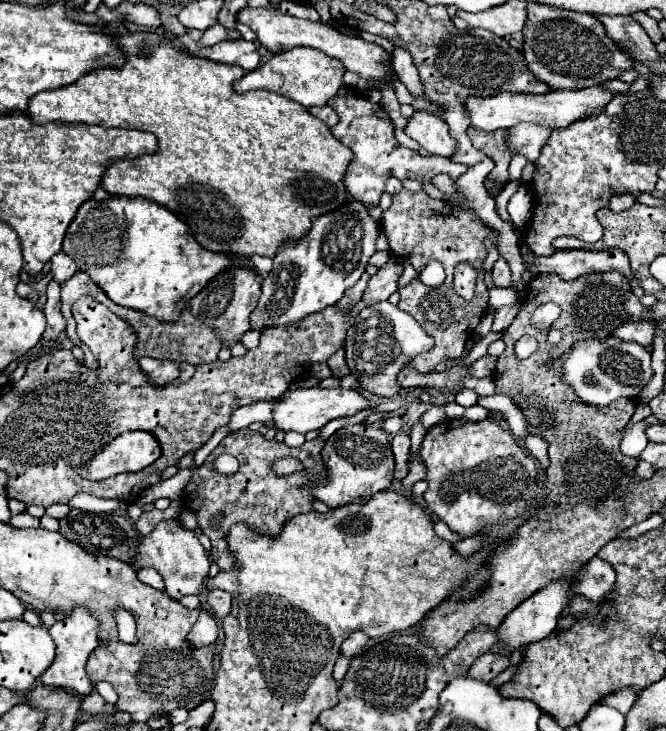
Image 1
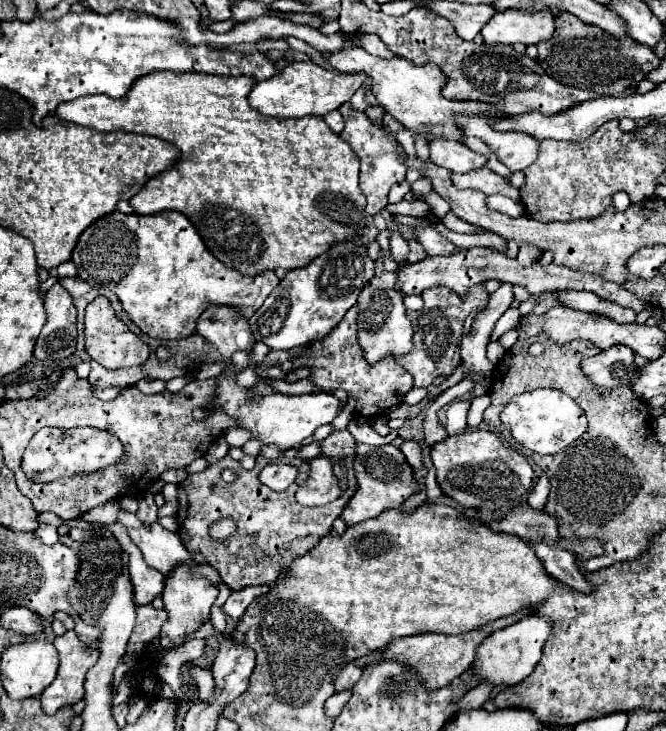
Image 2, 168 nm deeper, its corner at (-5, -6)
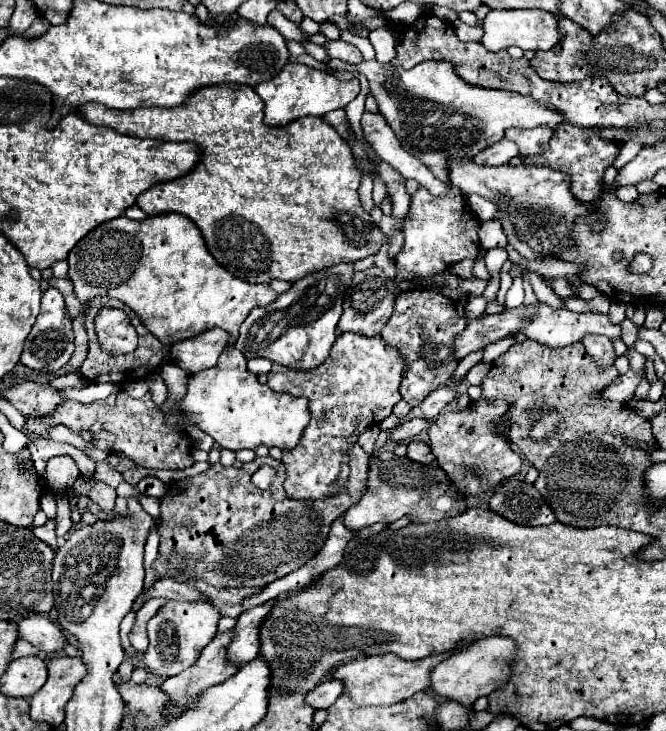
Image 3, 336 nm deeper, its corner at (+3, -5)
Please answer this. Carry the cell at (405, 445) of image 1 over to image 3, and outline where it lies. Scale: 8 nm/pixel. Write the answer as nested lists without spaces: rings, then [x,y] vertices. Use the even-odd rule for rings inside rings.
[[[413,440],[413,442],[407,444],[407,456],[409,456],[413,462],[419,462],[419,464],[429,464],[429,462],[433,462],[431,448],[429,448],[425,442],[419,442],[419,440]]]

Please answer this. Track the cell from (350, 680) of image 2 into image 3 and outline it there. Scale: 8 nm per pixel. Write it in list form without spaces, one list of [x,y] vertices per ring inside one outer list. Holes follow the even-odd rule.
[[[327,678],[321,686],[313,688],[311,694],[307,694],[307,704],[313,708],[327,710],[337,700],[337,696],[343,692],[343,688],[345,688],[345,684],[341,680]]]

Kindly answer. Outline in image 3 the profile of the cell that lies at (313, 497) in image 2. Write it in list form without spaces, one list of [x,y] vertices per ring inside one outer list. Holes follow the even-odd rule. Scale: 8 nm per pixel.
[[[339,332],[329,352],[329,358],[311,370],[297,372],[281,364],[269,370],[269,386],[277,392],[309,398],[313,414],[299,444],[283,450],[283,464],[287,468],[285,492],[293,500],[325,500],[339,492],[339,466],[343,452],[357,442],[359,434],[369,426],[385,420],[393,406],[401,400],[399,382],[403,374],[401,358],[377,338],[365,338],[353,332]]]

